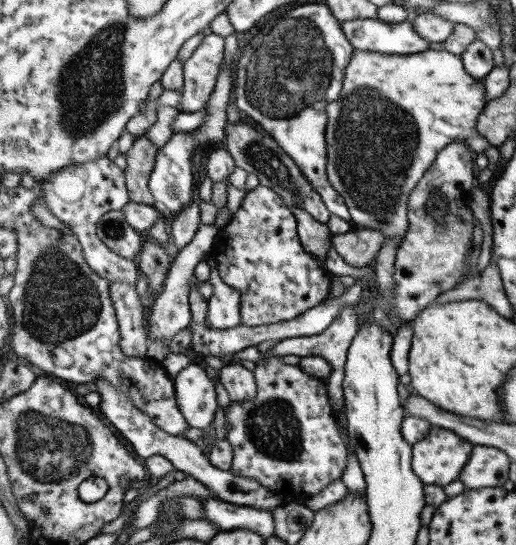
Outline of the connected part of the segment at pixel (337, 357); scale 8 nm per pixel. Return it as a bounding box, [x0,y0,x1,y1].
[268,304,360,418]

